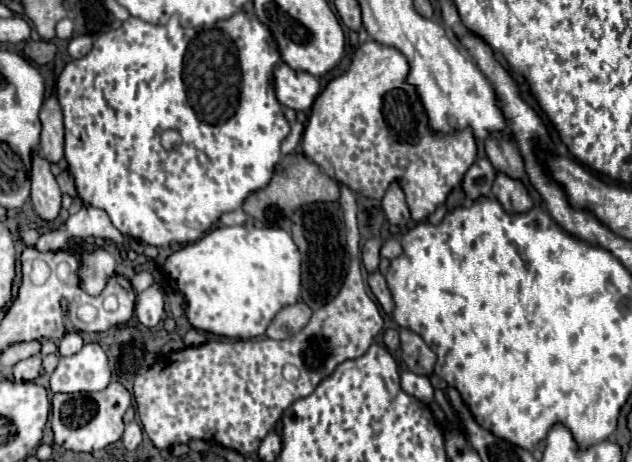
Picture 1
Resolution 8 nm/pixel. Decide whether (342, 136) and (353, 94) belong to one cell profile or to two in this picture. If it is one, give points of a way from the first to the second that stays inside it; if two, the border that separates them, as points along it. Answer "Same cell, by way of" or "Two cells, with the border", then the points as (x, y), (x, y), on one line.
Same cell, by way of (346, 116)

